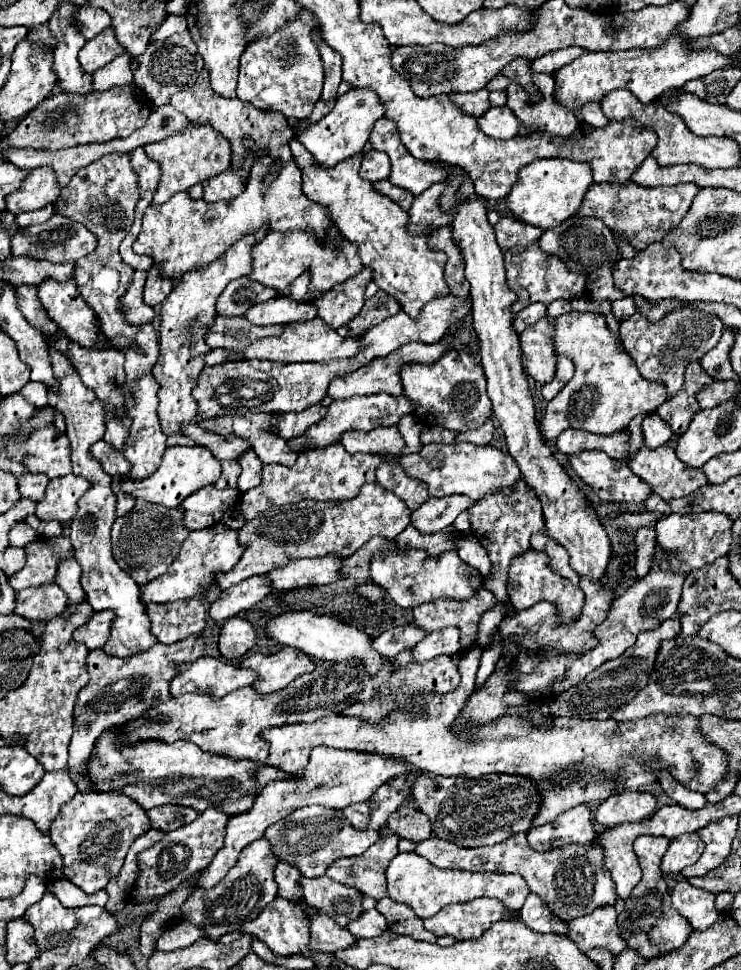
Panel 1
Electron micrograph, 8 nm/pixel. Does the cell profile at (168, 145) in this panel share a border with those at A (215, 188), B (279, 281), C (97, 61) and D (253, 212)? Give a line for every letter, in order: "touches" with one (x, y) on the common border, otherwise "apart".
A: touches (216, 174)
B: apart
C: apart
D: touches (167, 200)

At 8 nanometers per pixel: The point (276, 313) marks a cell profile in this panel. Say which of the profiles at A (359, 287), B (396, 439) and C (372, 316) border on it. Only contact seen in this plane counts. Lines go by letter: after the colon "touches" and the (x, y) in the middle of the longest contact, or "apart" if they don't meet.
A: touches (314, 305)
B: apart
C: apart

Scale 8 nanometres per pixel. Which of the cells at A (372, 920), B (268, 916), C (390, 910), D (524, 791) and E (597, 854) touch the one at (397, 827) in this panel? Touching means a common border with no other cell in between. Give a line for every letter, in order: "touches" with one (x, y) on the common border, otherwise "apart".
A: apart
B: apart
C: apart
D: touches (425, 814)
E: touches (425, 840)

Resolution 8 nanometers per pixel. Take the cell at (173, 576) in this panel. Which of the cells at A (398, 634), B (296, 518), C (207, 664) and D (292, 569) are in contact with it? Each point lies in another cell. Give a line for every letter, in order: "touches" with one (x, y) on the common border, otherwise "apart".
A: apart
B: touches (237, 561)
C: apart
D: apart

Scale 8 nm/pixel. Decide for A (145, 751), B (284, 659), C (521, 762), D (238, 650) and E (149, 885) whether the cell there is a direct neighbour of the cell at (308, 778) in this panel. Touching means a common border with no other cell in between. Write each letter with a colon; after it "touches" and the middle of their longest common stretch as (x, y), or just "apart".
A: touches (259, 793)
B: apart
C: touches (353, 750)
D: apart
E: touches (220, 848)

